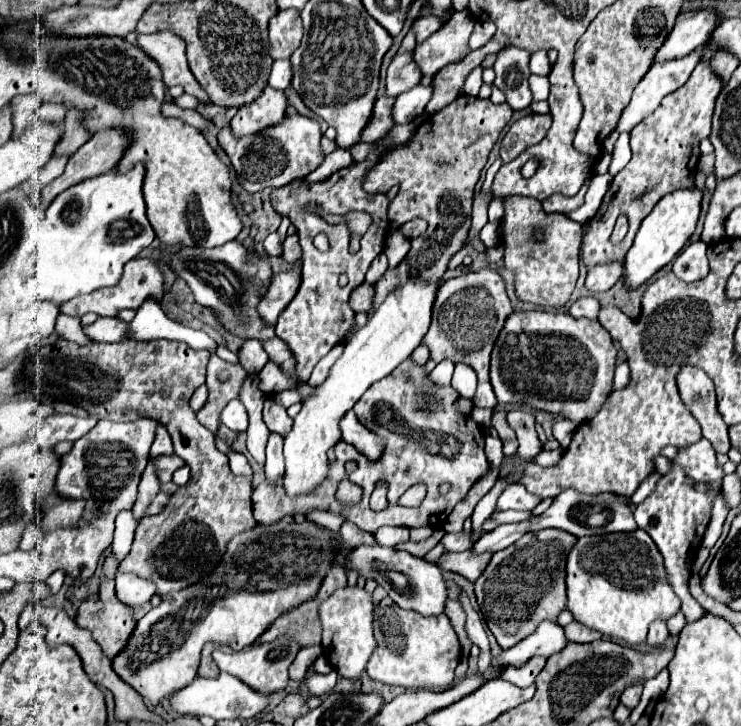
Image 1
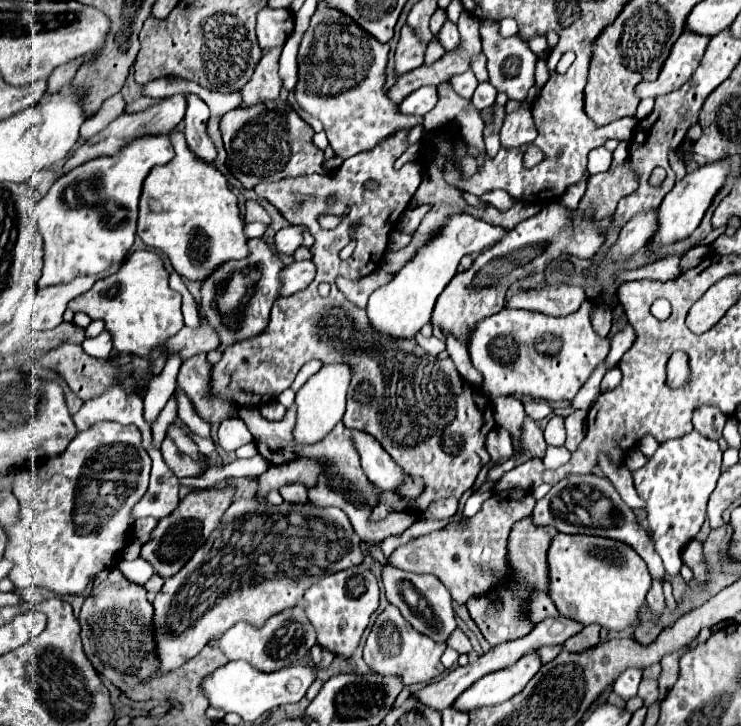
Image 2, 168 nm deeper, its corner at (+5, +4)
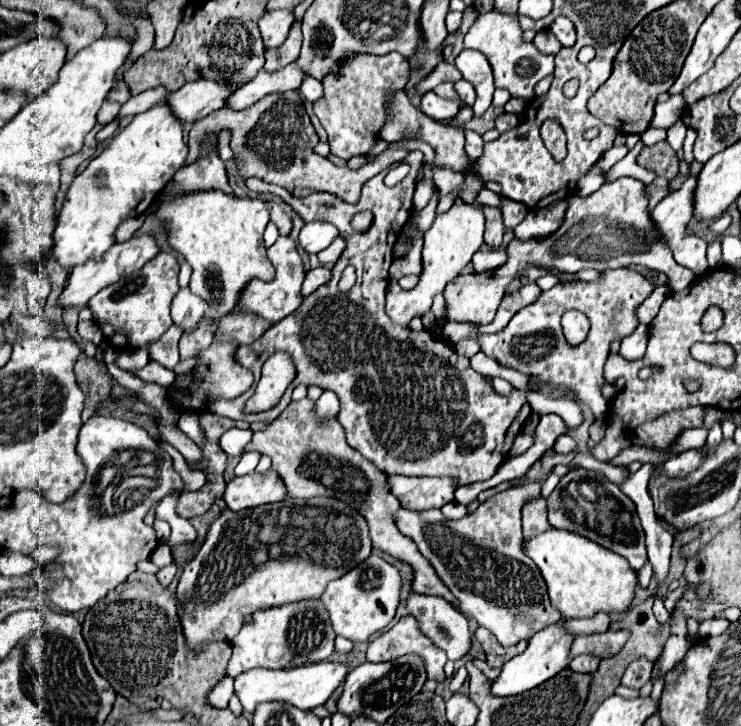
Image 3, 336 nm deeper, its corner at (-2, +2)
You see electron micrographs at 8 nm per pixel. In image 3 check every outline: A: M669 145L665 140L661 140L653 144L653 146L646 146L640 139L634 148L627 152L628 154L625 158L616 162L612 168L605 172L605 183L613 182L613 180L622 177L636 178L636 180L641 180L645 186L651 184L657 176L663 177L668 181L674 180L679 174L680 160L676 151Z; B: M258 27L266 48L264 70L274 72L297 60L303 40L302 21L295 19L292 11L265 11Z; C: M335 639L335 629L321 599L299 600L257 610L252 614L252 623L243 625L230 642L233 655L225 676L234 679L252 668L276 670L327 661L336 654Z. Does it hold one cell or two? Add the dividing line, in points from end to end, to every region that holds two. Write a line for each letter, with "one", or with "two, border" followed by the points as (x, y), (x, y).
A: two, border (644, 145), (638, 152), (635, 161), (639, 165), (651, 169), (657, 175)
B: two, border (295, 19), (290, 25), (284, 40), (276, 47), (266, 49)
C: one

